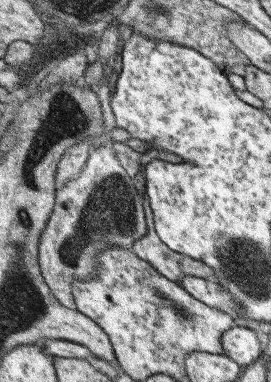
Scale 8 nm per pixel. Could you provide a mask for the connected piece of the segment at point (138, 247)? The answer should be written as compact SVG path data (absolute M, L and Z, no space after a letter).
M150 228L144 237L137 239L131 249L142 258L142 261L149 262L162 277L169 278L173 282L181 281L183 278L184 273L178 266L178 261L183 255L168 249L153 229Z

